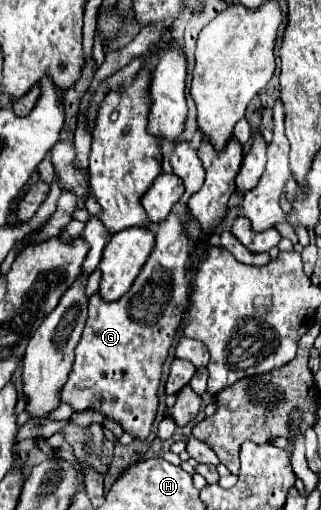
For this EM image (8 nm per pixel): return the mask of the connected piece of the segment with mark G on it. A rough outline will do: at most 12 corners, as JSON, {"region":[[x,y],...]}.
{"region":[[185,194],[117,302],[99,292],[59,394],[149,438],[163,364],[189,308],[187,202]]}

